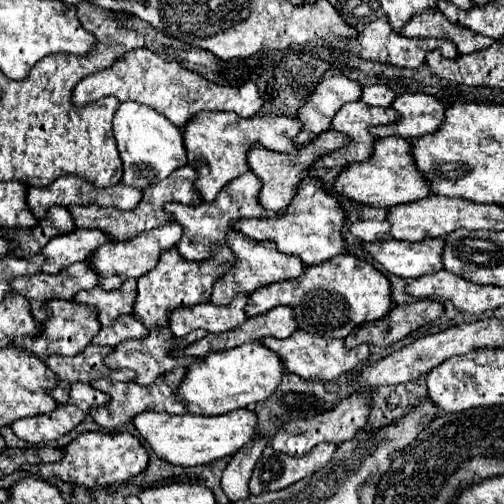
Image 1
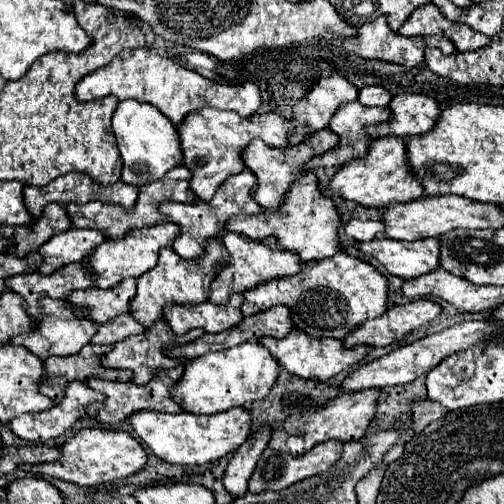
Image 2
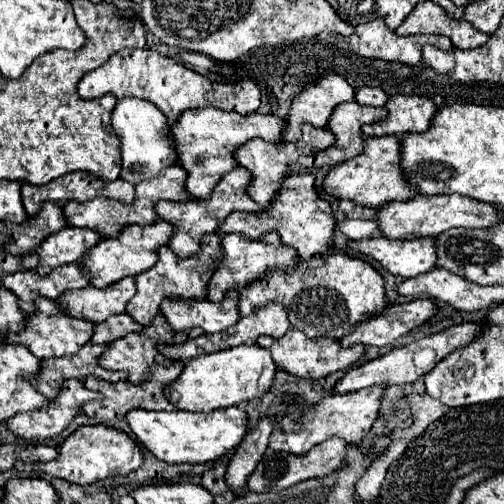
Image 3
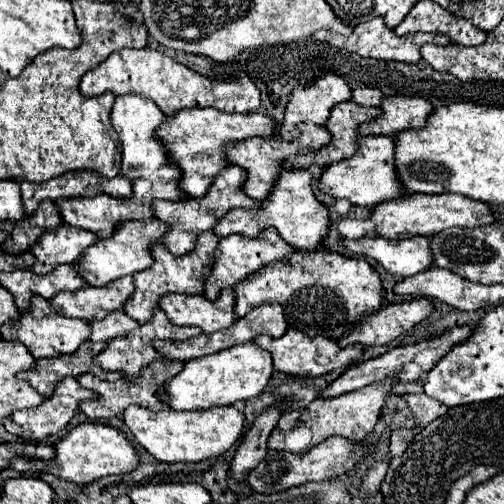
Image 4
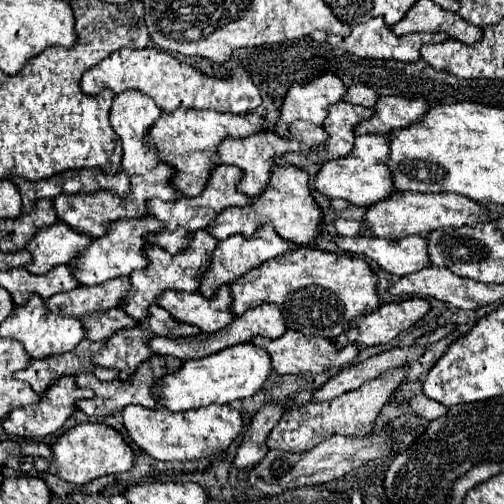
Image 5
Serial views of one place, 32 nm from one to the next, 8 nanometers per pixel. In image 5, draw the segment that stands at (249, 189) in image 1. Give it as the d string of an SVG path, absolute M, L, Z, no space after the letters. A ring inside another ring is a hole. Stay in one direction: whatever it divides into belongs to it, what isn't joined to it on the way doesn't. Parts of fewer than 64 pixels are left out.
M220 166L220 168L216 168L216 172L212 172L212 180L208 182L208 188L196 198L180 198L176 202L164 202L164 200L158 200L158 198L150 200L148 212L164 224L164 232L160 232L156 236L150 236L150 242L160 244L170 254L184 252L184 248L190 246L190 236L196 230L208 228L216 220L216 216L220 212L224 212L228 208L234 208L234 206L250 206L252 198L242 196L242 192L238 192L238 188L236 188L240 178L242 178L240 168L236 168L236 166Z

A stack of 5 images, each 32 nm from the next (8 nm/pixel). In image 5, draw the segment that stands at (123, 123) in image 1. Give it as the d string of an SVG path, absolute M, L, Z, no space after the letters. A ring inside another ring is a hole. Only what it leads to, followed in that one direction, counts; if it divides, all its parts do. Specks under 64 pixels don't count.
M122 92L114 98L112 108L110 108L110 122L112 128L116 130L116 134L122 140L124 146L124 156L122 156L122 170L128 176L146 176L150 174L158 164L160 164L160 156L156 154L158 150L146 142L146 134L150 132L150 128L158 122L158 118L162 116L160 108L156 106L156 102L148 96L144 96L142 92Z

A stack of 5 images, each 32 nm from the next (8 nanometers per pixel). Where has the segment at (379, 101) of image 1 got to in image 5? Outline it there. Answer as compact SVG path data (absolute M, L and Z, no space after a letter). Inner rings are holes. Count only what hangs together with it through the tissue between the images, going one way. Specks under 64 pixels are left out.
M354 86L354 88L348 88L348 96L344 100L350 102L350 104L360 104L360 106L374 108L378 98L380 98L378 92L372 90L372 88L368 88L368 86Z

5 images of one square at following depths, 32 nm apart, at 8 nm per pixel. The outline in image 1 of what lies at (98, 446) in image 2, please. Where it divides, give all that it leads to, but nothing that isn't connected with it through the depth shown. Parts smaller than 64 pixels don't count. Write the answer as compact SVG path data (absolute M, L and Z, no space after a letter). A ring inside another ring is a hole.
M84 432L74 442L64 448L64 458L54 464L42 466L42 478L58 478L62 482L78 484L84 488L112 486L128 482L130 478L142 474L148 468L148 452L130 432L120 434L102 434L102 432Z

